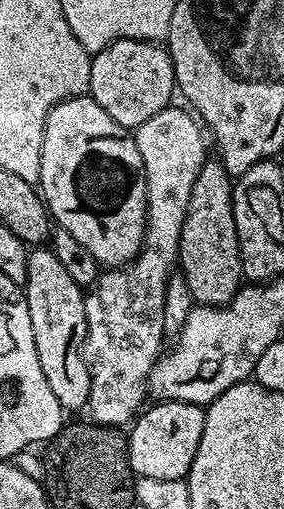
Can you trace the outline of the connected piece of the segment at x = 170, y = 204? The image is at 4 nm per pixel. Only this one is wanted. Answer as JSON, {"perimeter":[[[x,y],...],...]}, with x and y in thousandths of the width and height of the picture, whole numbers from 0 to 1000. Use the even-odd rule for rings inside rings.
{"perimeter":[[[602,208],[563,216],[563,224],[535,224],[521,240],[468,253],[465,265],[493,295],[514,344],[514,464],[500,472],[500,489],[454,519],[363,532],[331,564],[299,576],[303,670],[289,694],[317,737],[310,809],[331,815],[320,817],[327,831],[363,837],[433,837],[430,833],[444,831],[454,835],[489,815],[504,800],[500,784],[521,778],[528,729],[542,725],[542,715],[577,684],[570,650],[585,552],[606,540],[599,525],[616,525],[627,509],[634,460],[662,397],[676,389],[676,369],[690,365],[690,346],[704,342],[732,312],[732,275],[718,265],[715,246],[651,210],[641,212]]]}

